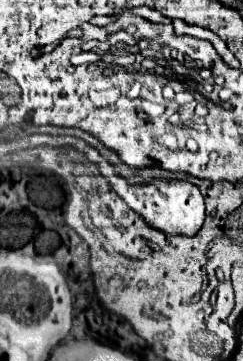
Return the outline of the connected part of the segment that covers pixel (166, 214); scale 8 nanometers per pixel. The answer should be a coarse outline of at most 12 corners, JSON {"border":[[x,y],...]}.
{"border":[[32,135],[44,147],[70,147],[98,165],[152,229],[194,237],[204,197],[188,181],[134,187],[76,137]]}

